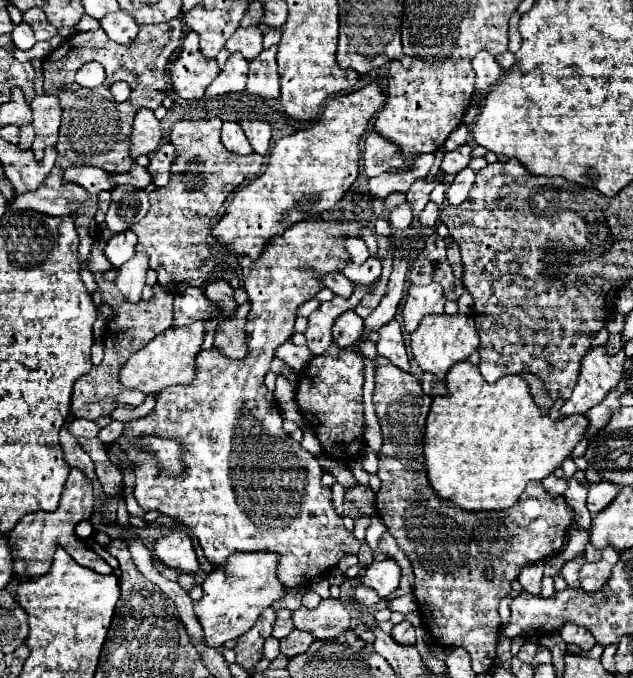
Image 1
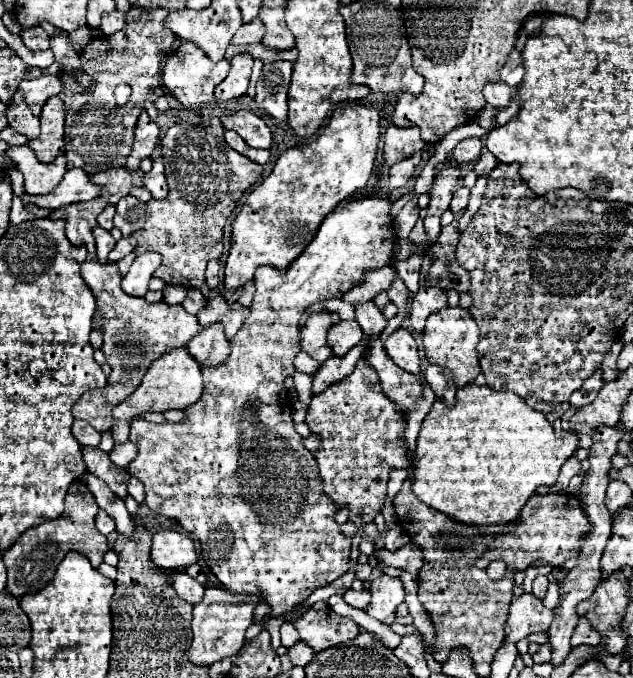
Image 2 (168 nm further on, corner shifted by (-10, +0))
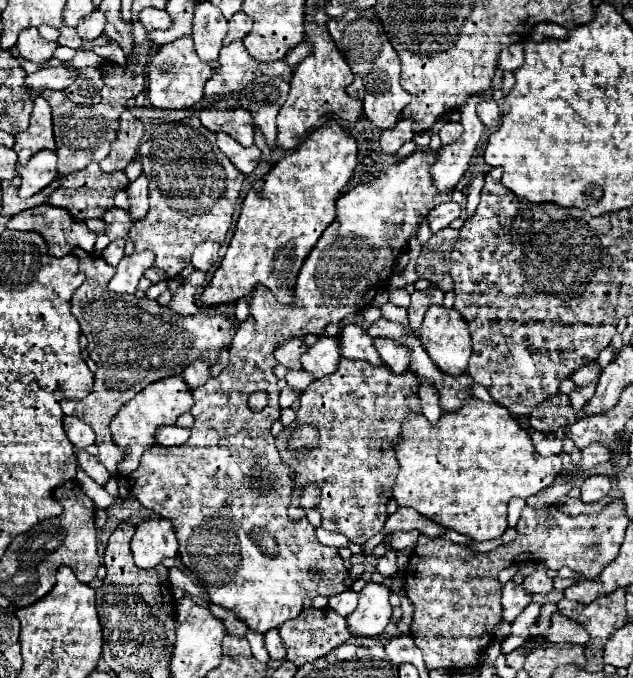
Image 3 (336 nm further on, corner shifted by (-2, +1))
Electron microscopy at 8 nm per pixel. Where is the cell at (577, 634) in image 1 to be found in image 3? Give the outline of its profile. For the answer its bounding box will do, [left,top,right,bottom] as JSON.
[542,612,588,646]

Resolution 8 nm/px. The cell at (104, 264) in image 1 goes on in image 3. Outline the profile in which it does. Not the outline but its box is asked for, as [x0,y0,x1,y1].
[6,204,96,258]

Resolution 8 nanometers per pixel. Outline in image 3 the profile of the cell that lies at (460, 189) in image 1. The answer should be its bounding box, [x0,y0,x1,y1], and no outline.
[428,202,462,234]

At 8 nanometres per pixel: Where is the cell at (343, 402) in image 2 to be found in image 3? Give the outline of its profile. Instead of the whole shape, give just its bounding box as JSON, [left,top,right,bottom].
[288,358,420,544]

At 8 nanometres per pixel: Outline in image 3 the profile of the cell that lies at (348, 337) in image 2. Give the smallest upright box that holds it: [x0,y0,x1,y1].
[300,336,340,378]

